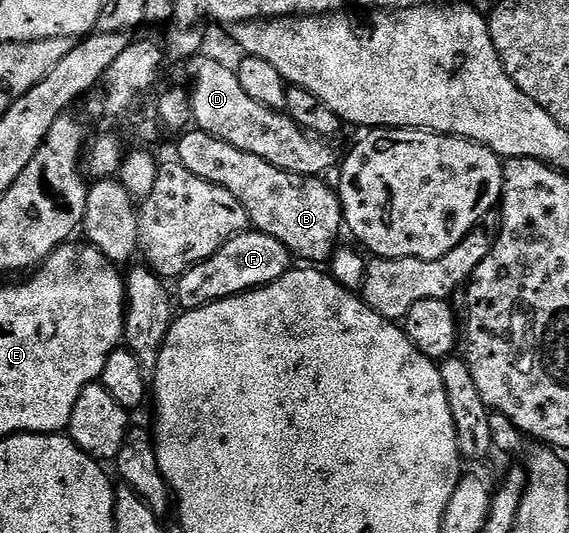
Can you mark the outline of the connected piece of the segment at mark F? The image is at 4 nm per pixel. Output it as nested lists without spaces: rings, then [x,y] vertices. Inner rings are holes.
[[[249,229],[226,241],[226,245],[222,245],[222,249],[218,249],[218,253],[214,253],[206,261],[182,273],[174,283],[174,299],[179,306],[181,303],[184,311],[202,309],[219,299],[241,295],[244,291],[252,291],[256,287],[265,287],[278,281],[293,263],[294,257],[286,249],[286,245],[282,245],[282,241],[261,231]]]

